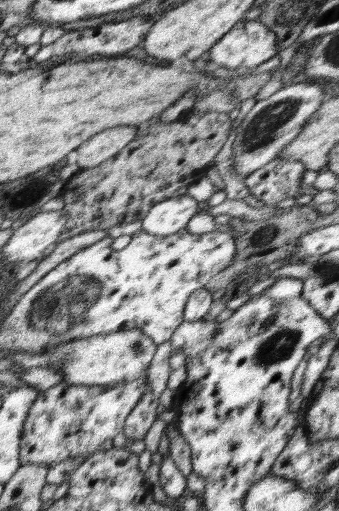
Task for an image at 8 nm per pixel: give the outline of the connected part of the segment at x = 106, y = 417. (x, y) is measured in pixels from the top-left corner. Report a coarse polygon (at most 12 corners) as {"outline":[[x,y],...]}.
{"outline":[[58,383],[24,422],[20,462],[56,465],[113,440],[146,389]]}

